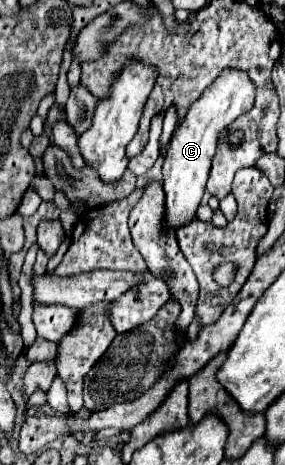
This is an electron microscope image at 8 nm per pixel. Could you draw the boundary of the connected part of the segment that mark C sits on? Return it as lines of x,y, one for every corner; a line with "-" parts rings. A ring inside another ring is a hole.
228,67
200,95
200,99
192,103
188,113
178,123
168,143
166,159
162,167
164,193
168,205
168,225
172,225
174,229
176,225
184,225
184,221
190,221
194,217
206,189
212,157
216,155
216,147
218,147
218,137
236,117
240,117
242,113
254,107
254,95
256,95
256,85
248,77
248,73
242,69

